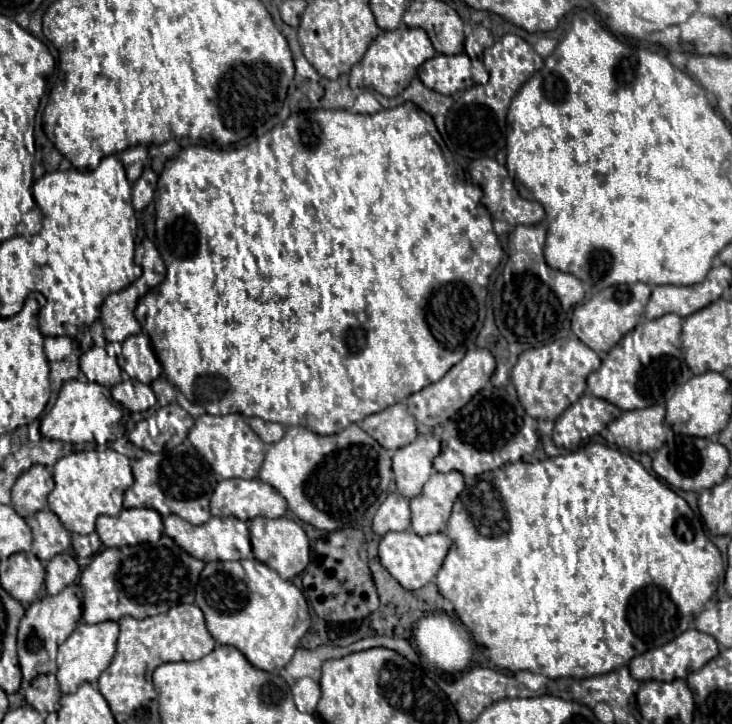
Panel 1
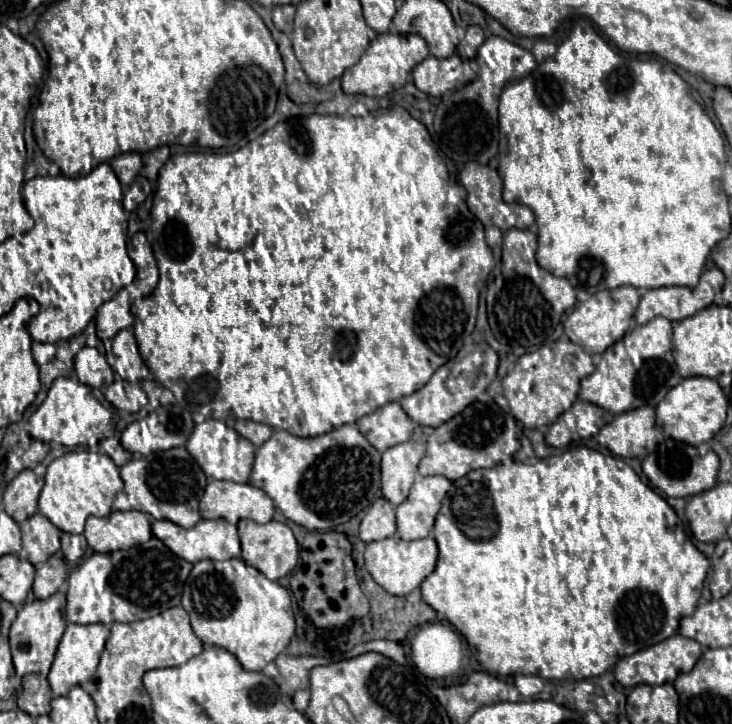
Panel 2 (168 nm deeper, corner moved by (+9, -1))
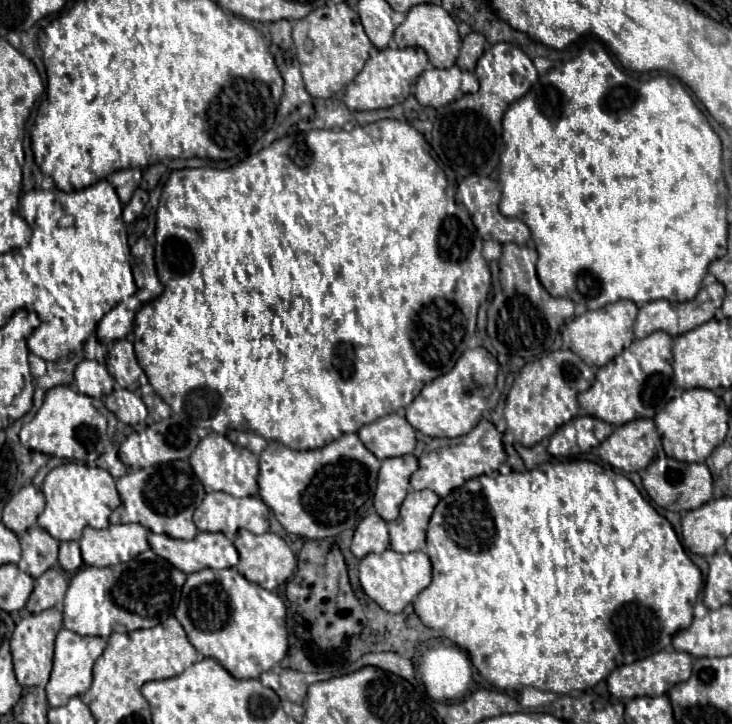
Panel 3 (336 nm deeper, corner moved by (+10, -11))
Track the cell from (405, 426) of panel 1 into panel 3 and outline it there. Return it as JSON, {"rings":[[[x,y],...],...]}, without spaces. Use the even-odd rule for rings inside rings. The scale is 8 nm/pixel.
{"rings":[[[388,414],[358,430],[362,444],[378,458],[410,454],[416,446],[416,432],[402,414]]]}

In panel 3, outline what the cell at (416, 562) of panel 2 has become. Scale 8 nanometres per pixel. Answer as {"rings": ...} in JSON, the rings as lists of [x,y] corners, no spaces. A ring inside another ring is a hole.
{"rings":[[[388,548],[382,554],[368,554],[360,562],[360,584],[380,608],[388,612],[402,612],[408,604],[414,602],[414,598],[432,582],[432,564],[428,554],[424,552],[410,552],[410,554],[400,554]]]}

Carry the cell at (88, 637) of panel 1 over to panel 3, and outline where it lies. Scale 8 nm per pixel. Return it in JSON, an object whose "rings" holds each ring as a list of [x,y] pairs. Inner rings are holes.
{"rings":[[[66,628],[58,632],[56,648],[54,648],[54,668],[50,674],[50,682],[46,686],[50,706],[62,706],[72,696],[82,696],[92,686],[92,666],[104,652],[104,648],[106,648],[106,640],[100,636],[80,636]]]}

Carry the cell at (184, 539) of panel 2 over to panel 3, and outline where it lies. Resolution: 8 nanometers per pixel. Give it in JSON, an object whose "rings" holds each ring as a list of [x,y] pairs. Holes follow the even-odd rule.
{"rings":[[[198,532],[192,540],[150,534],[148,542],[158,556],[186,574],[198,572],[202,568],[232,568],[238,564],[234,542],[220,532]]]}

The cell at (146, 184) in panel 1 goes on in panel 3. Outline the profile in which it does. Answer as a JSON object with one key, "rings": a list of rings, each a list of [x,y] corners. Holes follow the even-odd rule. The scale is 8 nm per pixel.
{"rings":[[[134,196],[128,202],[128,204],[124,205],[122,211],[122,219],[127,224],[134,223],[141,215],[144,207],[145,207],[144,202],[140,198]]]}

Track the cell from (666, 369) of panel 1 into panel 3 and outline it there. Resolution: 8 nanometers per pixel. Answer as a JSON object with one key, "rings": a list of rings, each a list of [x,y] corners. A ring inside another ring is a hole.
{"rings":[[[658,330],[642,340],[634,340],[620,358],[598,368],[594,384],[586,392],[578,394],[578,402],[580,414],[620,426],[636,418],[654,418],[674,396],[676,386],[672,382],[672,338]]]}

